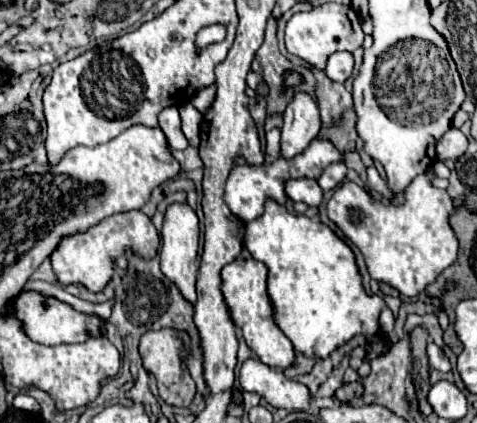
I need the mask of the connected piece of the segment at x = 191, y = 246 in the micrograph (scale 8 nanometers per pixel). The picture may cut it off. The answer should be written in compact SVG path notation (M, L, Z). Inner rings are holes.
M171 204L165 212L165 222L161 230L163 248L161 248L161 272L179 288L181 296L189 302L197 302L195 278L199 270L197 262L197 244L199 244L199 220L197 214L187 204Z

